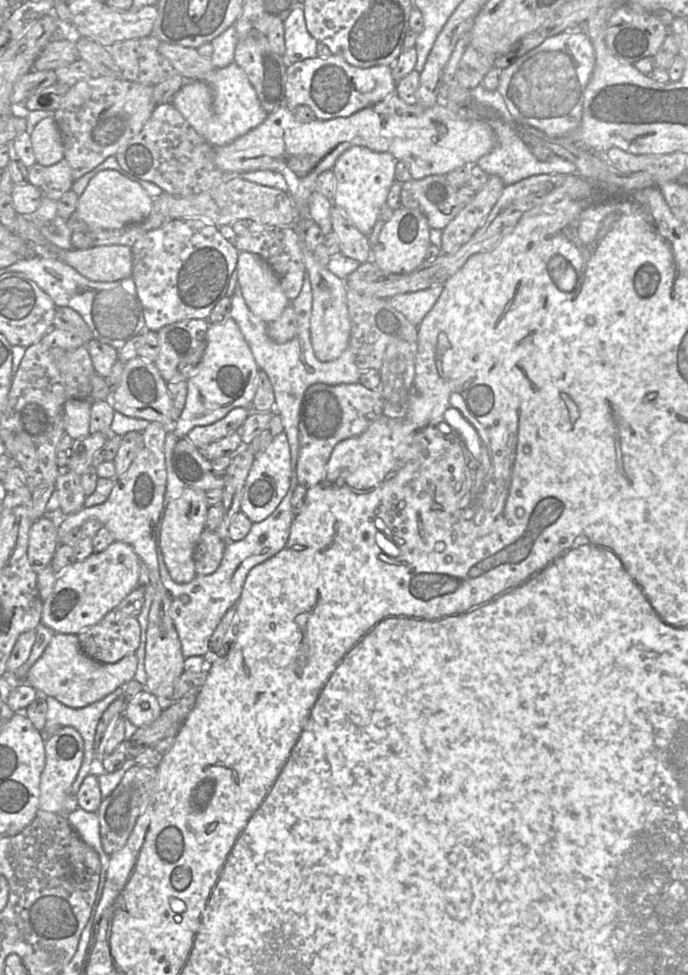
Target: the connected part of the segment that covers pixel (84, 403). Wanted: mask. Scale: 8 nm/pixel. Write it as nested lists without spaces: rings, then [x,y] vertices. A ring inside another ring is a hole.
[[[68,398],[62,406],[65,434],[73,440],[86,438],[90,434],[91,402],[89,399]]]

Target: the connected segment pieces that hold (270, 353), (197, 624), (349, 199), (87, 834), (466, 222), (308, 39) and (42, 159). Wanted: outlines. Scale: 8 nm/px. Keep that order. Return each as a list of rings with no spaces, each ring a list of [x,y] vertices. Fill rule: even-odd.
[[[305,277],[300,294],[290,303],[297,316],[298,334],[288,342],[279,344],[269,337],[268,324],[251,312],[241,294],[233,294],[230,297],[230,303],[231,318],[239,326],[259,369],[268,376],[273,387],[275,396],[274,410],[281,418],[284,428],[283,432],[286,433],[289,442],[294,473],[299,449],[297,419],[304,391],[306,390],[307,392],[308,388],[315,383],[328,385],[359,383],[362,371],[355,364],[354,355],[349,348],[338,358],[328,362],[322,362],[315,356],[310,340],[310,317],[313,294],[307,277]]]
[[[297,479],[295,489],[293,498],[290,488],[288,494],[269,517],[253,523],[245,538],[225,545],[222,561],[214,573],[196,575],[188,583],[177,583],[172,580],[165,562],[160,558],[161,583],[166,592],[161,601],[161,615],[162,618],[169,620],[171,625],[173,621],[185,658],[206,654],[211,635],[227,611],[234,607],[240,598],[250,570],[274,557],[286,546],[294,518],[306,495],[306,487],[297,483]]]
[[[361,146],[347,149],[330,170],[335,177],[333,207],[345,213],[365,236],[369,236],[379,219],[381,208],[387,203],[391,186],[395,182],[395,168],[399,161],[387,153],[375,152]]]
[[[77,808],[76,810],[67,814],[66,818],[71,827],[80,836],[80,838],[100,855],[104,877],[104,872],[109,856],[107,856],[102,849],[97,814],[94,812],[85,811],[81,808]]]
[[[490,176],[485,185],[476,191],[472,201],[442,230],[442,254],[456,252],[484,225],[504,187],[500,177]]]
[[[301,7],[294,9],[282,24],[285,43],[285,53],[282,59],[286,66],[317,57],[318,42],[306,28],[304,12]]]
[[[54,118],[42,119],[30,136],[37,164],[51,166],[64,159],[62,135]]]

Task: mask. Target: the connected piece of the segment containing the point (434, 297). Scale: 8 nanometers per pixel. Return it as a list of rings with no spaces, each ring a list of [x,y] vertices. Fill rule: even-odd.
[[[439,283],[428,289],[394,295],[388,303],[401,312],[407,320],[415,326],[423,321],[439,299],[444,288],[444,283]]]

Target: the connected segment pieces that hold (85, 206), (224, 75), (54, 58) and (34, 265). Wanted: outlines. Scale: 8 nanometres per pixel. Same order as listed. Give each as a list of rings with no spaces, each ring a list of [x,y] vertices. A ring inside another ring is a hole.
[[[104,170],[91,178],[79,196],[75,216],[95,229],[119,229],[145,220],[152,212],[153,199],[138,182],[118,171]]]
[[[235,63],[216,69],[209,78],[202,80],[213,92],[213,116],[205,132],[206,141],[213,147],[222,147],[257,128],[267,117],[256,91],[245,72]]]
[[[56,40],[50,42],[42,50],[33,64],[33,70],[56,70],[77,61],[76,41]]]
[[[33,255],[20,259],[10,265],[6,272],[19,272],[33,280],[53,300],[57,307],[67,306],[75,310],[85,321],[93,339],[119,350],[133,337],[143,335],[146,329],[141,302],[138,298],[134,280],[129,277],[113,282],[92,281],[58,259]]]

